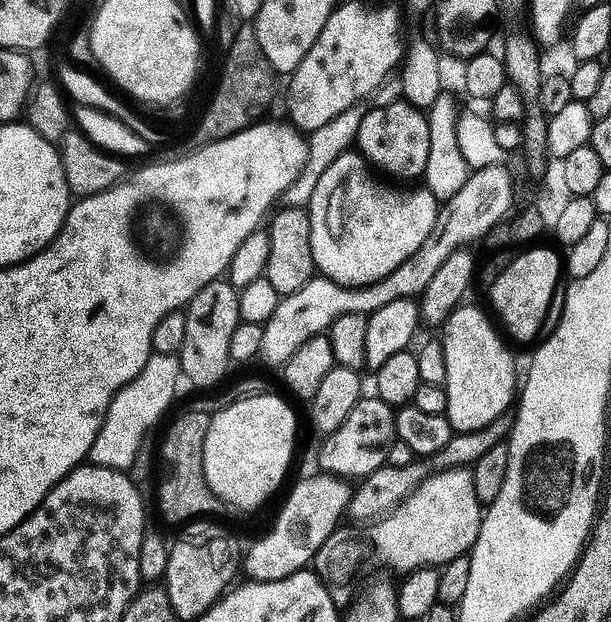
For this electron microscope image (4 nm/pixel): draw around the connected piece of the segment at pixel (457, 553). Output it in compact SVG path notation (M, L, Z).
M470 467L434 473L401 507L371 526L377 542L374 559L402 574L453 562L475 547L484 515L485 508L477 498L475 474Z

